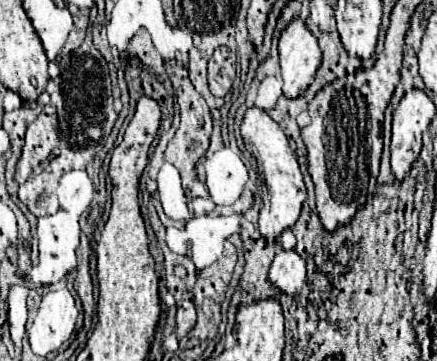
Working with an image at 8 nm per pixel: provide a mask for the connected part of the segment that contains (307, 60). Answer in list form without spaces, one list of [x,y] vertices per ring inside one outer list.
[[[293,17],[279,37],[279,57],[283,73],[283,93],[297,97],[309,87],[321,65],[321,49],[317,37],[309,31],[301,17]]]

